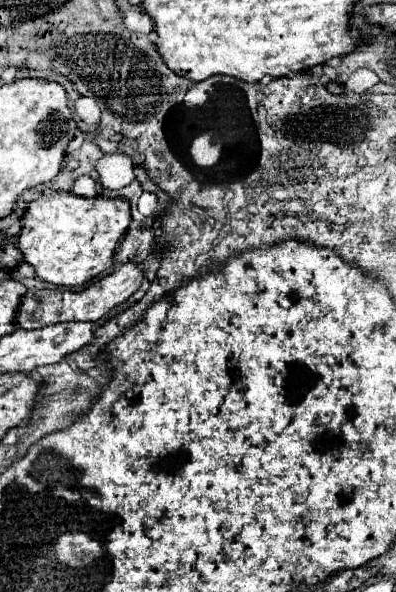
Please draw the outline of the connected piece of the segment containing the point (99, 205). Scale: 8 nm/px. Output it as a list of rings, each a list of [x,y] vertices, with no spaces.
[[[66,191],[42,193],[26,207],[18,249],[24,261],[34,267],[38,279],[58,287],[78,287],[114,265],[116,245],[124,237],[130,219],[126,199],[86,199]]]

